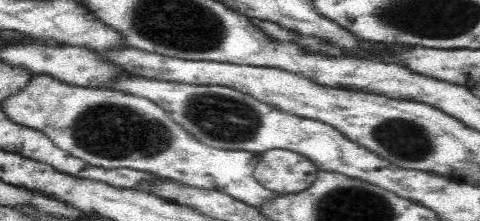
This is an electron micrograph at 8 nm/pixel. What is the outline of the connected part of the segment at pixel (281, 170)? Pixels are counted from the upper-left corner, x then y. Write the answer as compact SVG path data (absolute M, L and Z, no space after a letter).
M284 149L263 153L253 177L264 188L282 194L296 194L312 186L319 168L311 160Z

